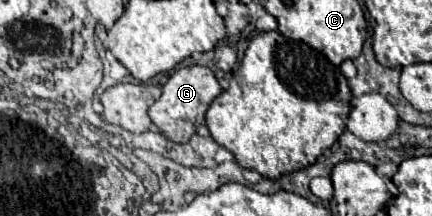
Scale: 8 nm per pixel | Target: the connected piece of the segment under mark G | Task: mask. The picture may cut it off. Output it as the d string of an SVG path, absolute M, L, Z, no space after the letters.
M190 65L174 71L162 87L160 99L148 109L148 117L160 129L160 133L172 143L188 143L196 129L204 123L204 115L210 103L220 95L220 85L214 73L202 65Z

